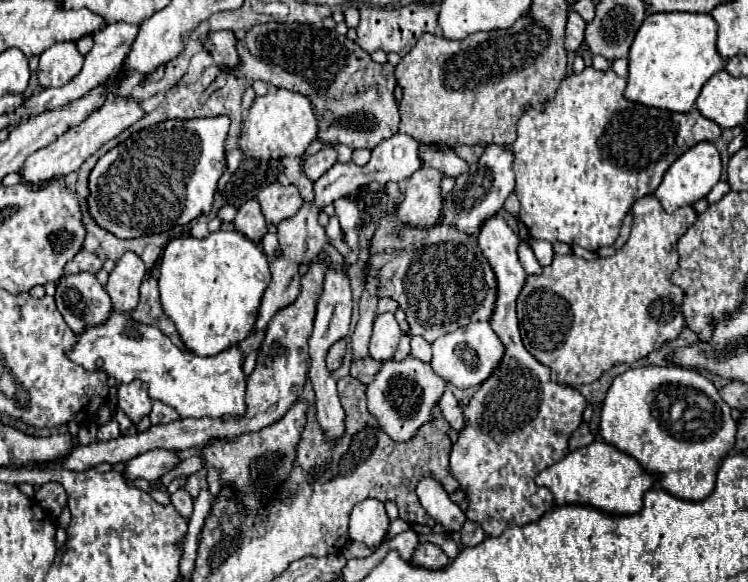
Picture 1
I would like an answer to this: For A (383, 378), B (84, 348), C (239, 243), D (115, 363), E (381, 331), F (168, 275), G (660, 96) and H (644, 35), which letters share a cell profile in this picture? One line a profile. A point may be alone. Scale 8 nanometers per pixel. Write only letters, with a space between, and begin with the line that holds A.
A
B D
C F
E
G H

